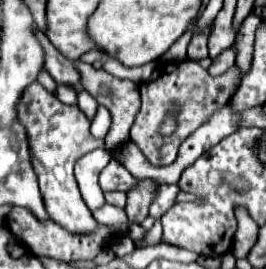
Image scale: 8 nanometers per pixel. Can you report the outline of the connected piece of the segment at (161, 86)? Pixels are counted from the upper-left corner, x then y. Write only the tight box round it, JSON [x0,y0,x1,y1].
[131,60,241,166]

